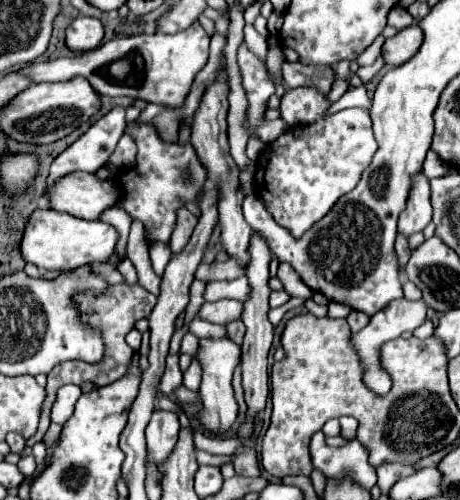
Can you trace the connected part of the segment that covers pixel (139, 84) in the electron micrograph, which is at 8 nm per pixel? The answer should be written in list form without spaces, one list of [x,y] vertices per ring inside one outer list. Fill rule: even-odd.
[[[193,22],[187,30],[177,34],[139,34],[127,38],[115,38],[103,46],[71,58],[55,58],[47,62],[33,62],[17,72],[25,72],[33,84],[39,82],[63,82],[73,76],[87,78],[101,96],[127,96],[133,100],[145,100],[151,104],[165,104],[179,108],[191,90],[197,72],[207,64],[209,36],[199,22]]]

